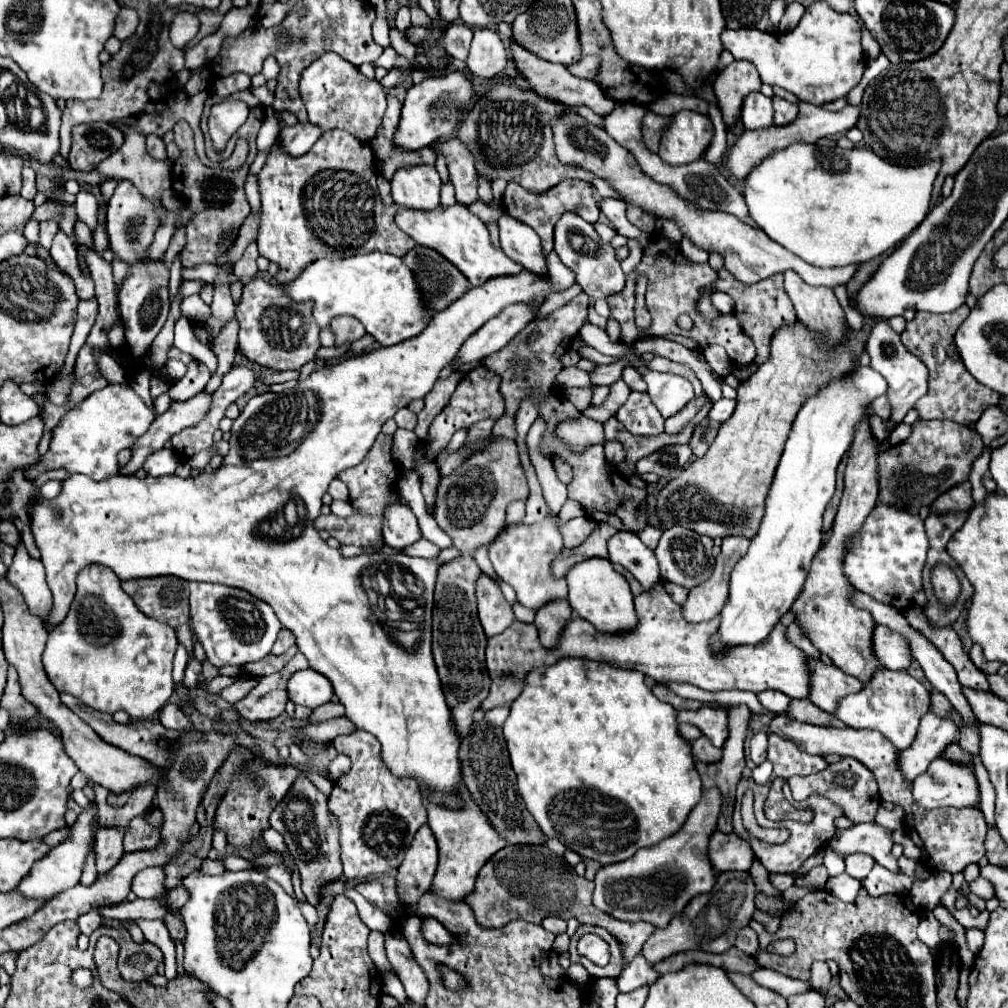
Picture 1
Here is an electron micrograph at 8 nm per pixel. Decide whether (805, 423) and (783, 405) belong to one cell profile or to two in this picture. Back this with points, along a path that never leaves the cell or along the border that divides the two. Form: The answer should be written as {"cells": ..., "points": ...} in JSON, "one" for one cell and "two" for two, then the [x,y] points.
{"cells":"two","points":[[776,469],[784,452],[792,425],[802,405],[808,399],[811,399],[811,396],[818,393],[820,389],[838,380]]}

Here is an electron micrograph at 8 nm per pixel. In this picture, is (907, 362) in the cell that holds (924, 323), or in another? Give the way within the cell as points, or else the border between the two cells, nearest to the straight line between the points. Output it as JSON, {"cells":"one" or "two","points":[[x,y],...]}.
{"cells":"two","points":[[900,334],[904,347],[910,353],[920,357],[929,371],[928,392],[916,401],[914,408]]}

